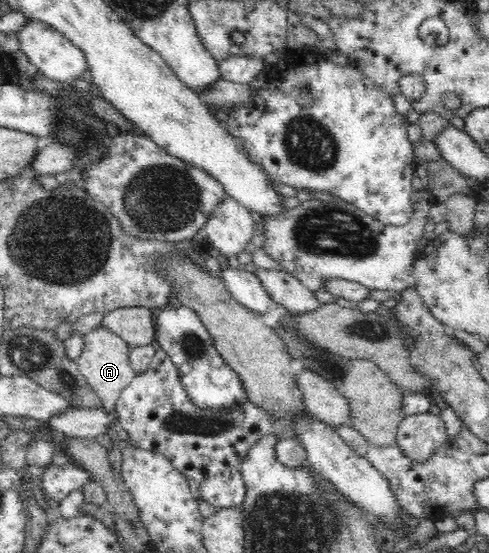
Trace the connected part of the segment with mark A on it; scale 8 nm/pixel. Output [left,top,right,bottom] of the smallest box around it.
[77,328,136,416]

